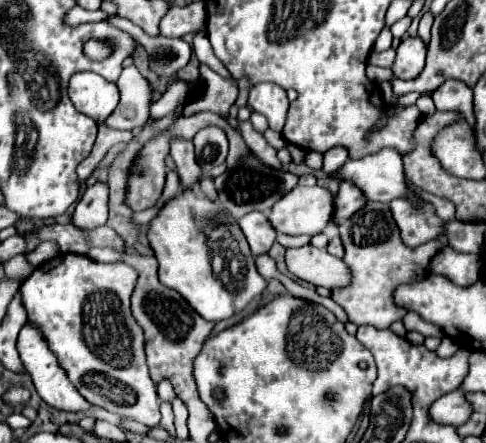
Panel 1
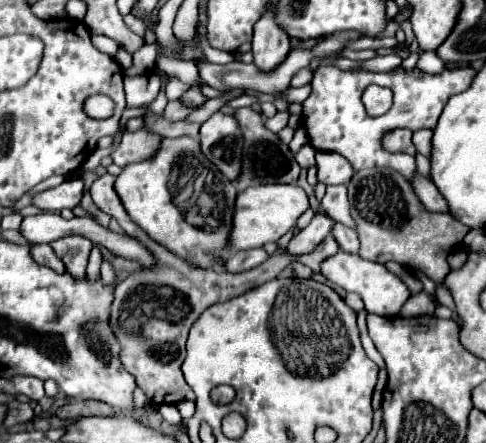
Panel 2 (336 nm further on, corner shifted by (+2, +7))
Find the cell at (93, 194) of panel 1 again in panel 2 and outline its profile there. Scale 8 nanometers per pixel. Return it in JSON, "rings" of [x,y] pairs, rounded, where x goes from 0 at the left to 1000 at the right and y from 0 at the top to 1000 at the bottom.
{"rings":[[[144,528],[144,533],[132,533],[128,542],[111,542],[103,555],[111,560],[115,578],[132,591],[132,600],[148,628],[169,632],[177,623],[181,578],[193,555],[185,542],[177,542],[173,533],[160,533],[160,528]]]}

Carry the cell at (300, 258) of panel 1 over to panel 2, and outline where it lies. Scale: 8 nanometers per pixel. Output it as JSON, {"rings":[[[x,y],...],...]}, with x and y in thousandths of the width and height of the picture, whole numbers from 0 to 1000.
{"rings":[[[695,569],[695,573],[679,578],[675,587],[663,591],[663,623],[675,628],[679,637],[695,641],[712,659],[733,659],[749,677],[753,700],[765,704],[765,709],[815,713],[823,704],[823,695],[835,686],[835,677],[844,673],[840,646],[819,623],[811,623],[807,614],[798,614],[786,596],[749,587],[737,573]]]}

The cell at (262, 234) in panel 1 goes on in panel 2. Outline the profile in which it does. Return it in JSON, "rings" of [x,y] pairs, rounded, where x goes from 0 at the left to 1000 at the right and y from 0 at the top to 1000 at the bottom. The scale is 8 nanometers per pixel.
{"rings":[[[523,560],[523,564],[506,564],[506,569],[486,569],[481,578],[473,578],[461,596],[465,614],[506,614],[506,609],[519,609],[527,600],[535,600],[543,587],[551,582],[547,564],[543,560]]]}

